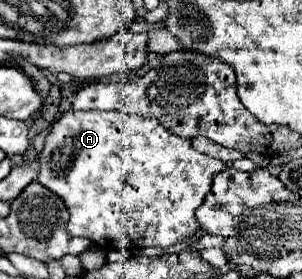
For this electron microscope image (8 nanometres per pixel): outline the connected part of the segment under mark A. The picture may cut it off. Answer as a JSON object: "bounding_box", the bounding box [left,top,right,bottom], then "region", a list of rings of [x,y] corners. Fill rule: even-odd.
{"bounding_box":[36,110,224,252],"region":[[[68,110],[64,112],[56,124],[52,126],[50,134],[46,136],[46,146],[44,150],[40,152],[40,174],[36,176],[36,182],[40,182],[44,188],[50,188],[56,196],[60,196],[70,212],[70,220],[68,220],[68,234],[72,236],[82,236],[82,238],[90,238],[94,242],[96,248],[102,248],[106,252],[110,250],[132,250],[132,252],[138,252],[142,248],[148,248],[148,246],[160,246],[160,248],[168,248],[168,246],[174,246],[190,236],[196,234],[198,230],[198,224],[196,224],[196,208],[204,202],[208,190],[210,190],[210,184],[212,184],[212,176],[216,176],[220,170],[222,170],[224,162],[222,160],[216,160],[216,158],[210,158],[206,154],[200,154],[198,150],[192,148],[192,142],[184,140],[184,138],[178,138],[174,134],[170,134],[158,120],[154,118],[142,118],[142,116],[132,116],[132,114],[126,114],[126,112],[120,112],[120,110],[108,110],[108,112],[100,112],[100,110]]]}

